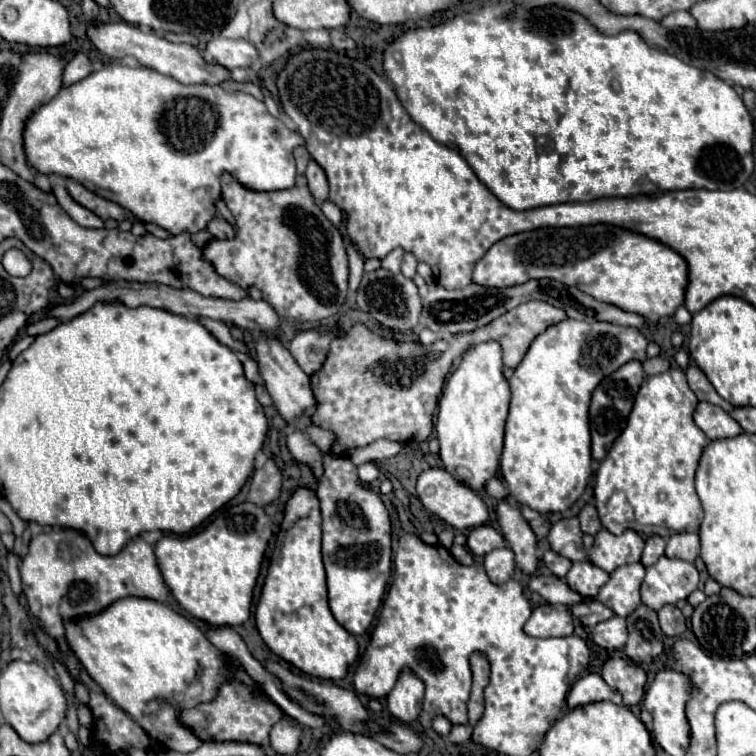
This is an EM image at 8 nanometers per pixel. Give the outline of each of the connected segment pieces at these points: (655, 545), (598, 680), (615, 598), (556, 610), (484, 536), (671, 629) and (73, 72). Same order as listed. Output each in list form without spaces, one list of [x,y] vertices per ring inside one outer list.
[[[651,535],[651,537],[647,539],[647,543],[645,543],[645,551],[643,551],[641,563],[643,563],[645,567],[653,565],[653,563],[663,555],[663,551],[665,551],[665,539],[659,537],[659,535]]]
[[[589,673],[585,677],[581,677],[569,691],[567,695],[567,707],[575,709],[581,705],[589,705],[589,703],[597,703],[597,701],[611,701],[615,705],[621,703],[621,695],[617,691],[613,691],[601,675],[597,673]]]
[[[629,563],[617,567],[611,573],[611,579],[601,587],[597,599],[613,609],[619,617],[629,617],[639,605],[639,587],[645,577],[645,567],[641,563]]]
[[[543,605],[533,611],[523,629],[531,637],[567,637],[573,635],[573,619],[565,607]]]
[[[479,525],[475,527],[467,537],[467,547],[473,555],[483,557],[493,549],[505,547],[505,539],[501,533],[497,533],[491,525]]]
[[[665,605],[659,611],[659,623],[667,637],[679,637],[687,629],[685,617],[681,615],[681,611],[675,605]]]
[[[83,53],[75,55],[73,61],[67,63],[67,69],[63,71],[63,87],[81,81],[81,79],[87,77],[89,73],[91,73],[91,61],[89,61],[89,57],[83,55]]]

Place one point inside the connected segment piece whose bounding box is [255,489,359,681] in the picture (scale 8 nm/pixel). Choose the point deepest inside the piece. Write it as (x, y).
(292, 615)

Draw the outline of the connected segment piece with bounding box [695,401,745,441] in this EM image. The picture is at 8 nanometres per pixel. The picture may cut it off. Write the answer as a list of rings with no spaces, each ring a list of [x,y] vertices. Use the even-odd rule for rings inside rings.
[[[701,401],[695,411],[695,423],[711,441],[745,433],[741,429],[741,425],[729,413],[725,413],[721,407],[715,407],[705,401]]]

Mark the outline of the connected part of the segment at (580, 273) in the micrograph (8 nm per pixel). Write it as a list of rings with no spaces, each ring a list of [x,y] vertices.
[[[597,223],[587,227],[545,227],[545,231],[535,229],[505,237],[475,263],[473,283],[513,287],[529,279],[555,279],[655,323],[661,317],[671,317],[683,305],[687,273],[687,261],[665,243],[617,225]]]

